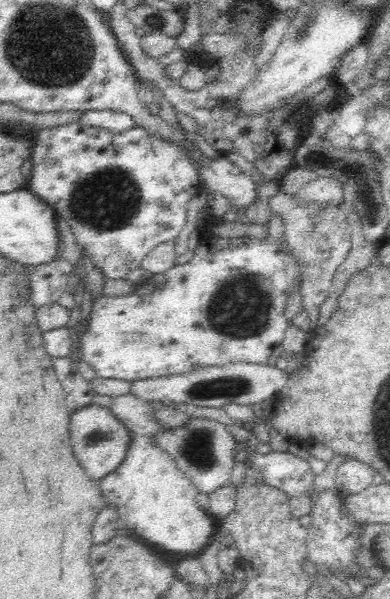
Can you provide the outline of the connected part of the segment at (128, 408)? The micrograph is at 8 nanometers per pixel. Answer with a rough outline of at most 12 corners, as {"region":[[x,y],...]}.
{"region":[[112,397],[111,410],[132,433],[151,439],[165,431],[148,401]]}

